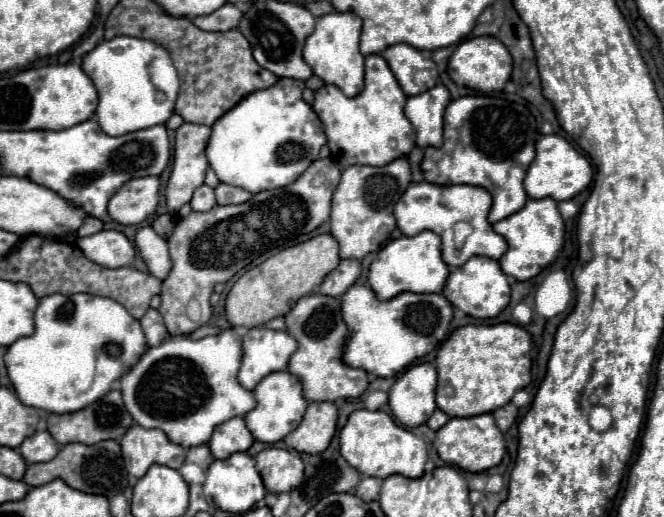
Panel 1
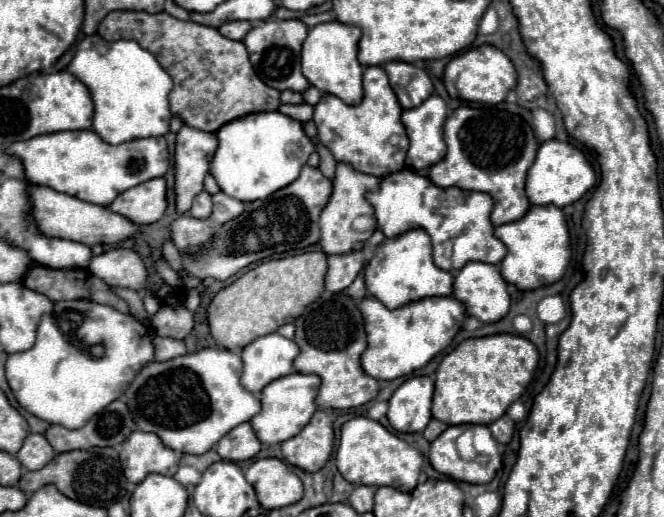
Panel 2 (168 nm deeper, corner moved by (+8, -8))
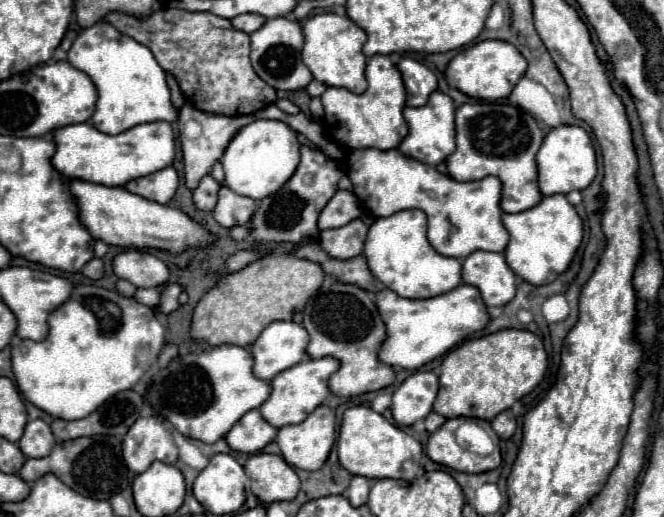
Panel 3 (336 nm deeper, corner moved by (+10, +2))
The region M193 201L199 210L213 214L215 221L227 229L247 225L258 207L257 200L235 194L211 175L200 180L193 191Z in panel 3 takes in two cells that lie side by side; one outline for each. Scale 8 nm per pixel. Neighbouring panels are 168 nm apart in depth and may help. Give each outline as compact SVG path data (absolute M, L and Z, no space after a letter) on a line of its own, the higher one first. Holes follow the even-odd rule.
M211 175L204 176L198 187L193 191L193 201L199 210L213 212L218 203L220 187L223 183L218 182Z
M223 185L220 187L218 203L211 214L220 226L232 229L235 226L247 225L257 207L257 200L235 194L233 190Z

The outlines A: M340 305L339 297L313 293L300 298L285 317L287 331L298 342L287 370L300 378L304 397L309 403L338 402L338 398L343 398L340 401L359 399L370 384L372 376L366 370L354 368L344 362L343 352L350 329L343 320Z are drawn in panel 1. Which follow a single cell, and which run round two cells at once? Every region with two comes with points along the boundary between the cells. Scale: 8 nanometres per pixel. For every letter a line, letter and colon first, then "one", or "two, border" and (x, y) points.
A: one

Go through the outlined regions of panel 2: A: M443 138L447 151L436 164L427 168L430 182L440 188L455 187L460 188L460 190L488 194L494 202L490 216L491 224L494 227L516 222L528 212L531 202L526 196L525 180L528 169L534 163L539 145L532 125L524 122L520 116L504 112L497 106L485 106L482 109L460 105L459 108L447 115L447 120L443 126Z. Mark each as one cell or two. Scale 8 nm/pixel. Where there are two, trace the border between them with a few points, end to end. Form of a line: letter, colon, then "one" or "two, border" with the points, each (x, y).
A: one

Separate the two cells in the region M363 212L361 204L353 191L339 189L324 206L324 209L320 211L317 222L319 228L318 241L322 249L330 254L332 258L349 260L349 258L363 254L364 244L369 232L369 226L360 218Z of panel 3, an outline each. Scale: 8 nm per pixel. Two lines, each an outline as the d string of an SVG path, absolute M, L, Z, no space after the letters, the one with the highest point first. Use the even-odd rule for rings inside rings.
M337 189L332 199L320 211L317 226L319 231L340 228L340 226L345 226L354 218L360 217L363 212L361 204L353 191Z
M358 217L340 228L319 231L318 241L332 258L349 260L363 254L368 232L369 226Z

